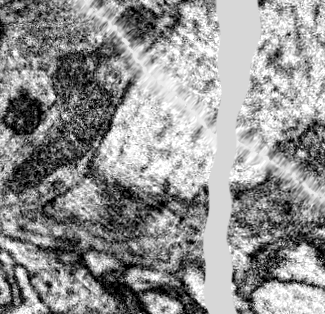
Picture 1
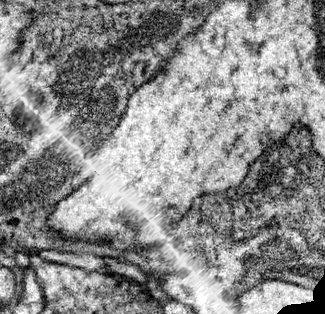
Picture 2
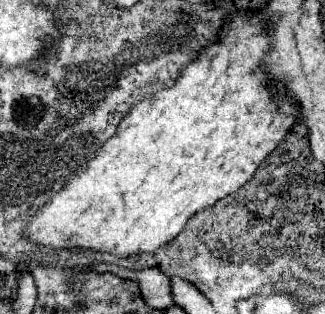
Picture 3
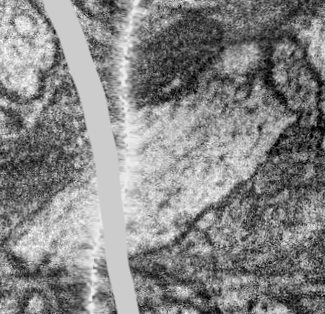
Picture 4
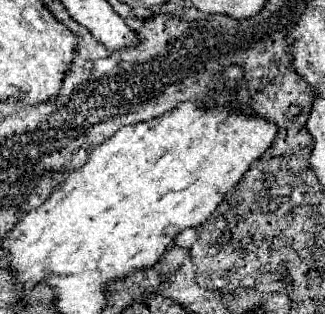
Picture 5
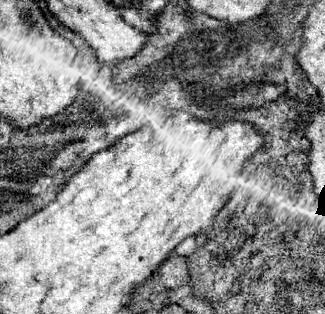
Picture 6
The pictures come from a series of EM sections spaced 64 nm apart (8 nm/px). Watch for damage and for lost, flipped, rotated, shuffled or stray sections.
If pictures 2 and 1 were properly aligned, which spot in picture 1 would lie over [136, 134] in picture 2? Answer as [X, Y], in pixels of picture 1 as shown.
[125, 142]

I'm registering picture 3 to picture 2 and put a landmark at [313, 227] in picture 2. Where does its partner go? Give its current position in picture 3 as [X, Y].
[316, 230]

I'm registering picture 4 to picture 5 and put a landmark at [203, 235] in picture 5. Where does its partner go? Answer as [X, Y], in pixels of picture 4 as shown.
[215, 225]

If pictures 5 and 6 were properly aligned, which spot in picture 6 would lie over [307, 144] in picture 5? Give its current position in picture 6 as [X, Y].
[303, 142]

